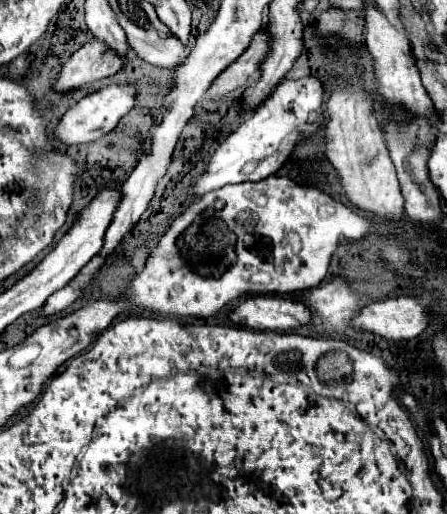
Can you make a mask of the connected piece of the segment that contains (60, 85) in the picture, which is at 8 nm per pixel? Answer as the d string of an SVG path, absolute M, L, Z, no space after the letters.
M93 38L83 44L63 66L55 86L57 90L67 92L71 88L79 88L95 80L115 76L125 66L125 62L125 56L113 52L105 42Z

